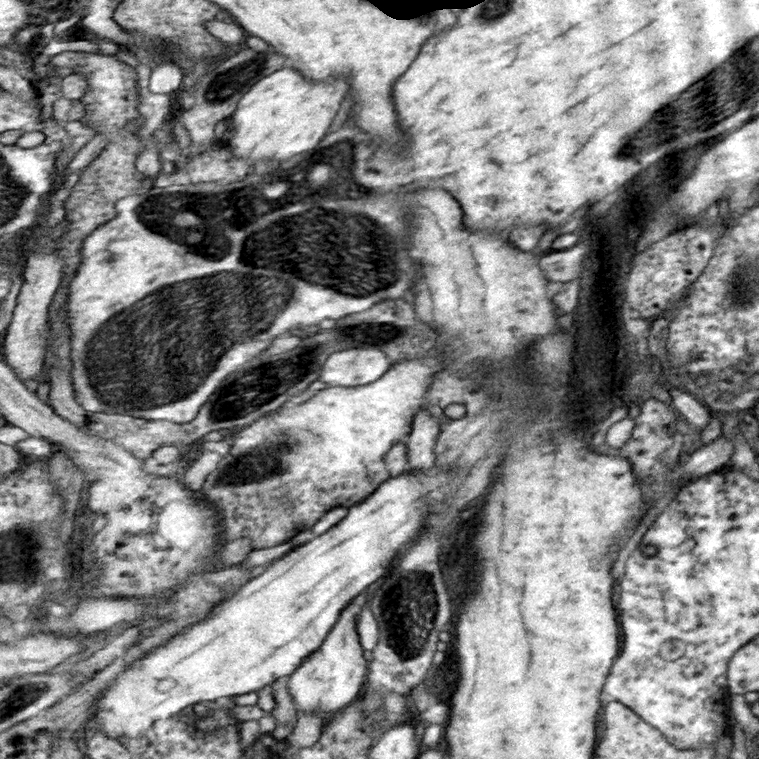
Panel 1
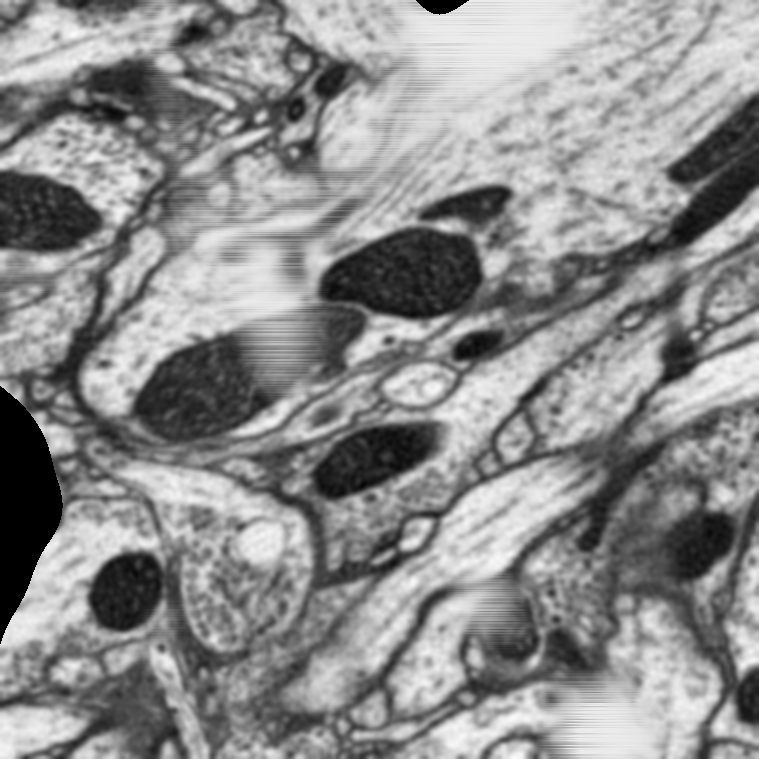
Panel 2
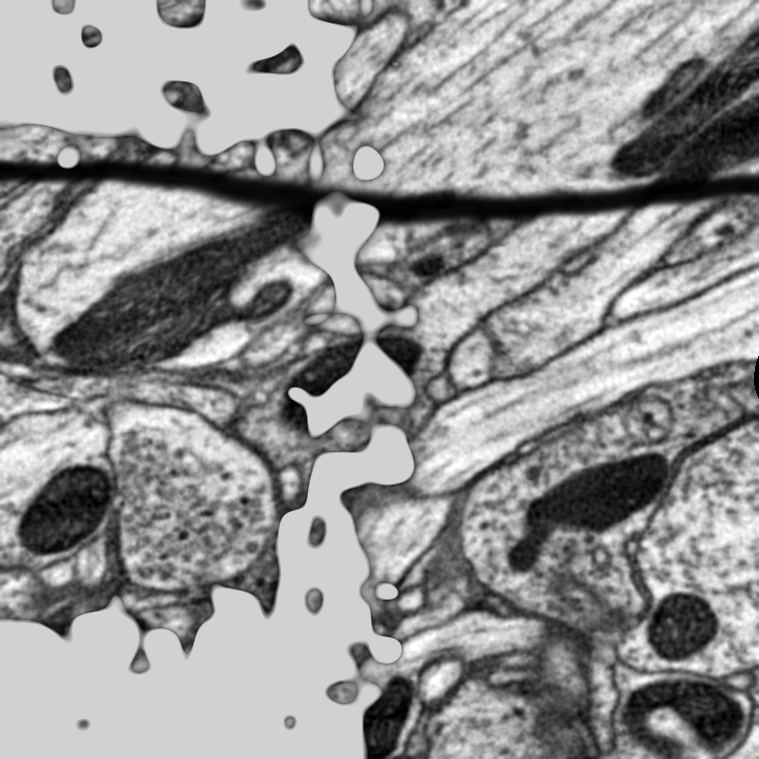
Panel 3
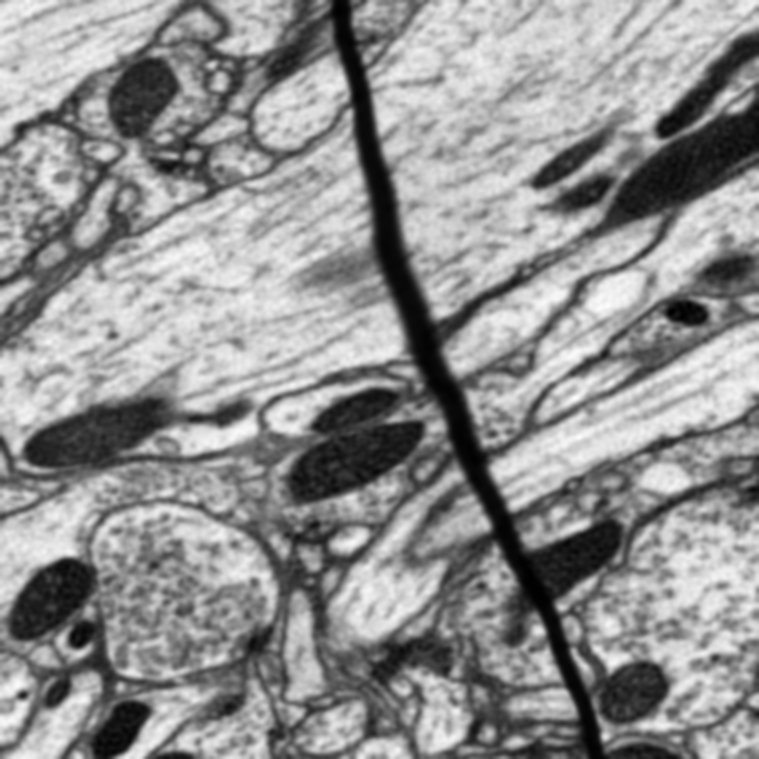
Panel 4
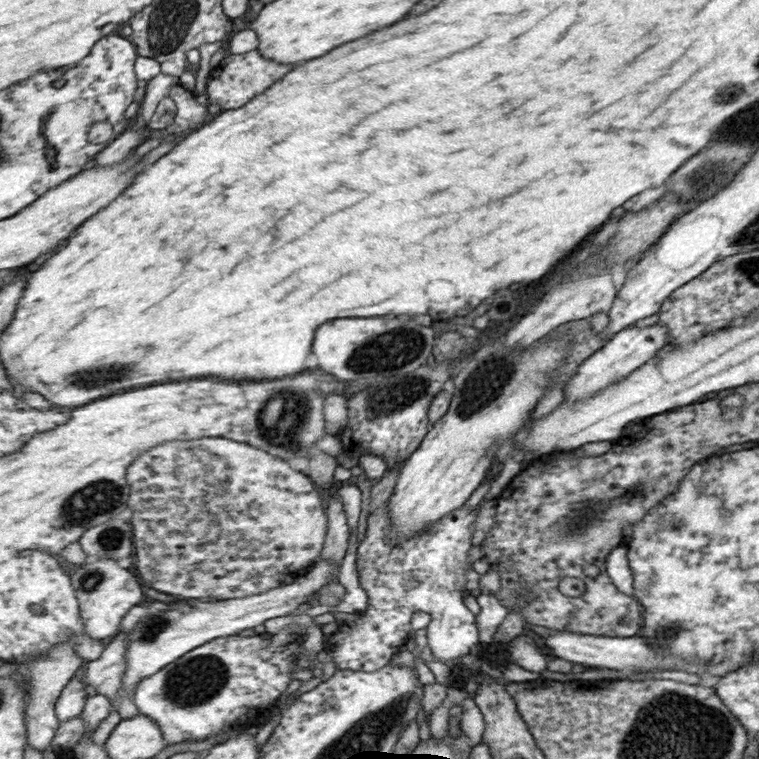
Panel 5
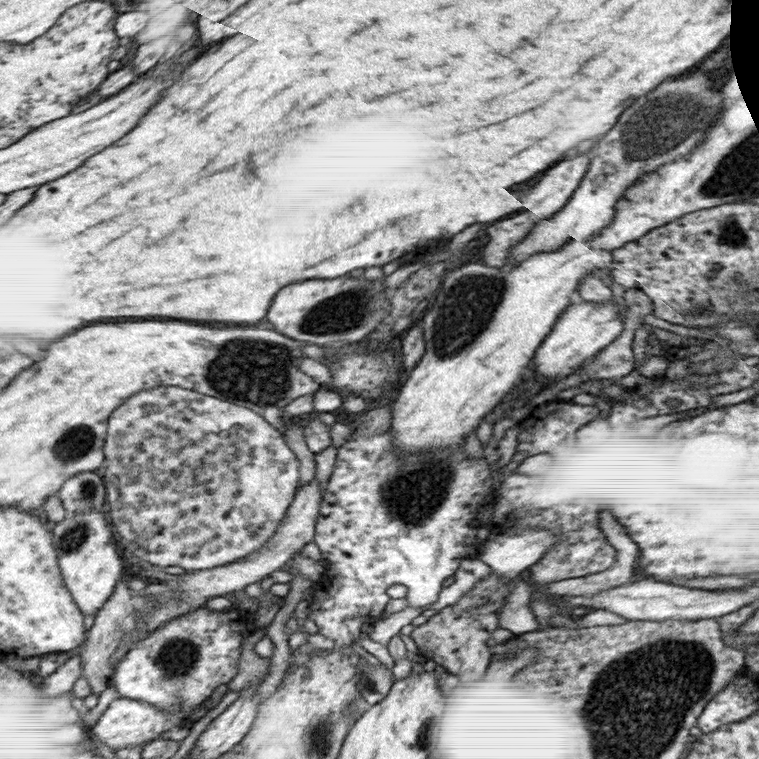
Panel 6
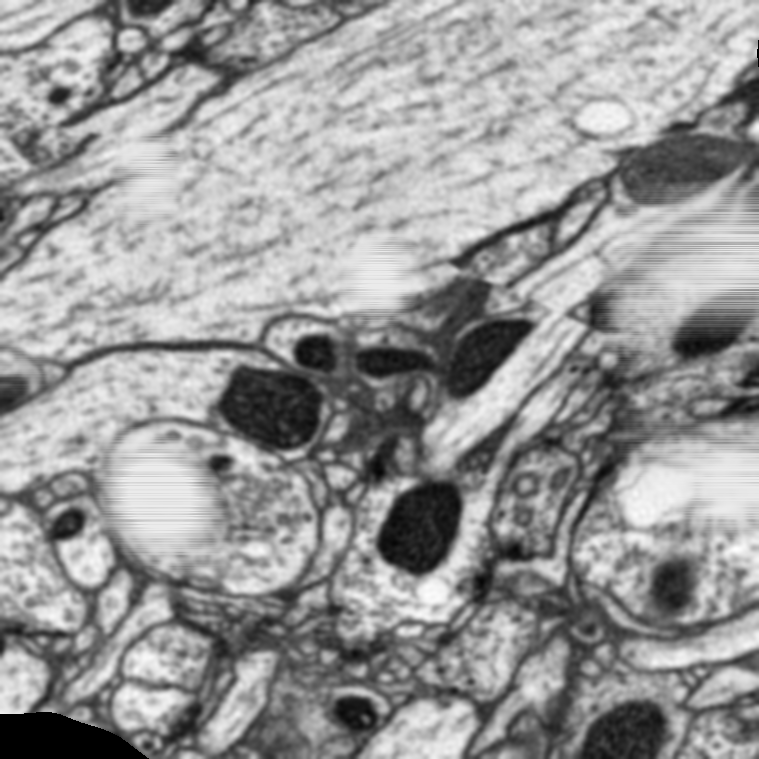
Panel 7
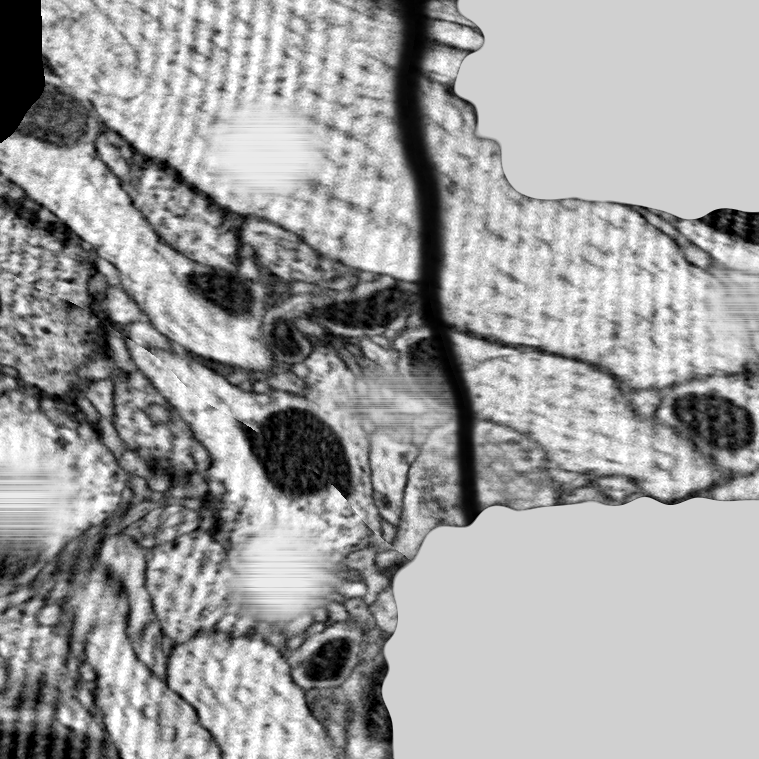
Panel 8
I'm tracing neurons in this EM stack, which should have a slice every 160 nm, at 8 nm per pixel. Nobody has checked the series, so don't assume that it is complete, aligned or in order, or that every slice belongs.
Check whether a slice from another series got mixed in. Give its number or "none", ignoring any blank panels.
none

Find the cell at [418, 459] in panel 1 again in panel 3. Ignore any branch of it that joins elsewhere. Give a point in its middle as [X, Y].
[471, 362]

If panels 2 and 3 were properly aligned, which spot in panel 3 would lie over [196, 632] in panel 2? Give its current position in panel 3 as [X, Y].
[127, 561]

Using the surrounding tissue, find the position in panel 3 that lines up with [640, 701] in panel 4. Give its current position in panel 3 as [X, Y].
[691, 635]

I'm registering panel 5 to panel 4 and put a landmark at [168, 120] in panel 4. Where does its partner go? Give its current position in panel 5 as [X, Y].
[189, 36]

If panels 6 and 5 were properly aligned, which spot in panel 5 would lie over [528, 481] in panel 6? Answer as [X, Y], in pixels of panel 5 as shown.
[537, 518]

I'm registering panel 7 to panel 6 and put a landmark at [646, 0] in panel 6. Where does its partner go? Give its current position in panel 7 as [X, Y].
[653, 54]

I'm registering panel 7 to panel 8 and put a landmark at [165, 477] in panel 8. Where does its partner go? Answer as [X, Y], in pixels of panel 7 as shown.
[532, 540]

